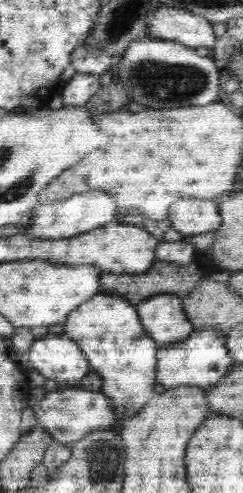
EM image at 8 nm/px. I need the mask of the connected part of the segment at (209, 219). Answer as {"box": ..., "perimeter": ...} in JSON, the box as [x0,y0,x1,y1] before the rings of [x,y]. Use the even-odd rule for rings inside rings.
{"box":[170,198,223,236],"perimeter":[[[180,198],[172,208],[170,216],[172,228],[184,236],[216,231],[220,228],[223,218],[219,203],[204,198]]]}

